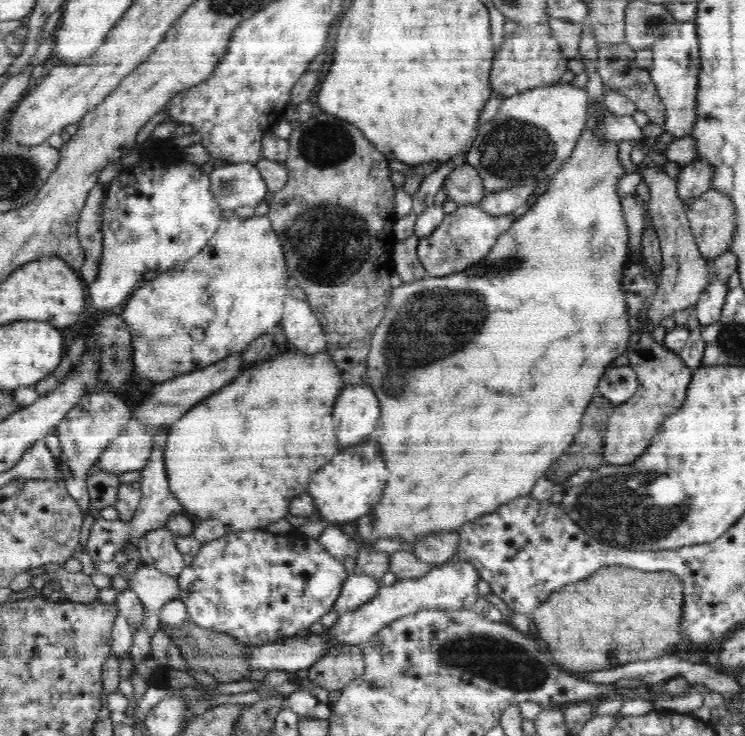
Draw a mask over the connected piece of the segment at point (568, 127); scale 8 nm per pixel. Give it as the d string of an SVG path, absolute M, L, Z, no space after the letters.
M571 83L548 85L506 97L496 115L480 125L480 134L476 136L472 148L467 152L466 162L479 172L485 191L503 191L520 184L540 182L550 179L572 156L580 135L587 128L588 104L590 97L586 89Z

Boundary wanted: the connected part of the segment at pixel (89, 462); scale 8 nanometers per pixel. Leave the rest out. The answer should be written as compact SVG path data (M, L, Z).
M95 389L84 395L80 399L80 402L78 402L78 404L58 423L58 426L56 426L56 433L61 446L60 455L56 460L60 462L60 464L68 466L68 469L72 473L72 476L65 482L67 484L68 493L71 494L81 508L82 519L85 519L92 510L86 482L87 472L89 468L94 466L98 461L102 452L110 446L110 441L121 433L121 430L130 419L130 407L126 405L125 400L111 392L98 391Z

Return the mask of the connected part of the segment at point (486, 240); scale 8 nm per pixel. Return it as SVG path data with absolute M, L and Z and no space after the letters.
M464 204L448 214L440 226L428 236L419 239L417 256L425 268L427 276L448 276L466 270L475 262L484 259L494 247L498 236L510 230L510 226L520 217L519 213L492 217L479 204Z

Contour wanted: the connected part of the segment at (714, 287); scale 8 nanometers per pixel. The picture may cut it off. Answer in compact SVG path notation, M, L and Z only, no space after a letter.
M712 276L710 286L704 290L700 300L694 305L700 326L712 324L720 318L722 306L729 294L727 282Z

